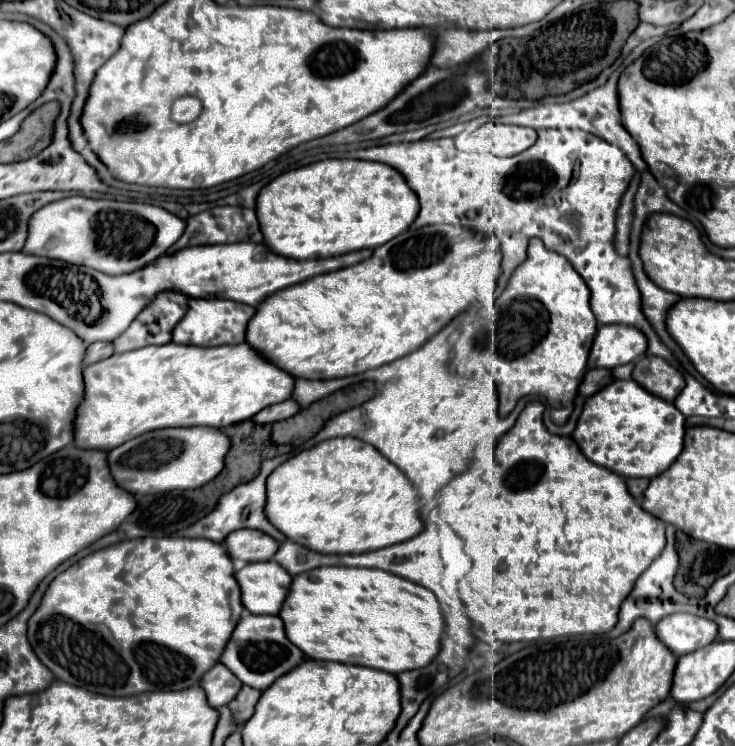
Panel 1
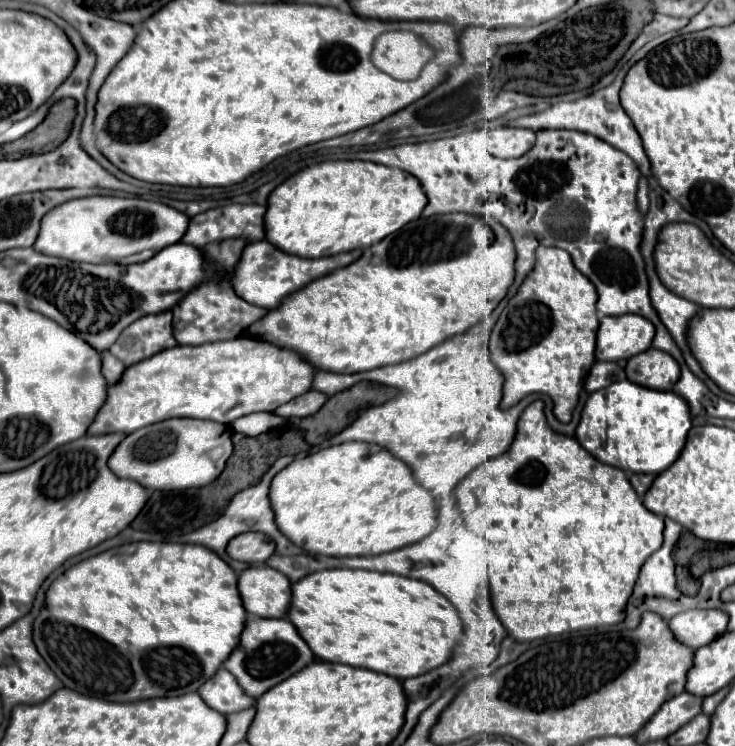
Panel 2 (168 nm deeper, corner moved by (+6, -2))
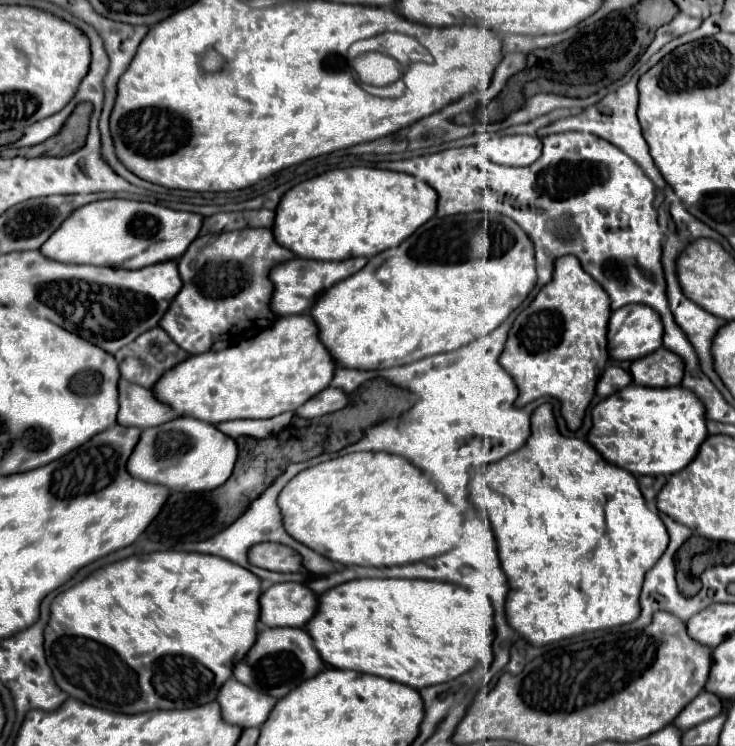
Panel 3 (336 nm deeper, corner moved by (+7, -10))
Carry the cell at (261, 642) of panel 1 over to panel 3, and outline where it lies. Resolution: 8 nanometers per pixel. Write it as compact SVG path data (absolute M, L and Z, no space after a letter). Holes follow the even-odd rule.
M261 628L255 646L249 650L249 654L235 666L235 678L249 688L269 694L273 698L283 698L293 688L297 688L301 682L313 678L325 668L325 662L321 660L319 652L315 650L313 638L305 630L277 630L277 628Z

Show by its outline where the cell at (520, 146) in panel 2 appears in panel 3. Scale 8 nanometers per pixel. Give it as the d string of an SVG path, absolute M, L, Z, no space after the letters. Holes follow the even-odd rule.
M499 136L485 142L483 152L497 164L531 166L541 156L541 138L537 136Z

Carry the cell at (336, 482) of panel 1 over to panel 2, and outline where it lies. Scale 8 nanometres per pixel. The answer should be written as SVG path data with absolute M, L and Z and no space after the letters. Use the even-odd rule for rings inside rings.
M344 442L344 444L336 444L336 446L328 446L320 452L308 454L306 458L298 458L294 462L290 462L286 468L282 468L270 484L270 506L274 510L274 520L276 526L280 528L280 532L298 548L302 548L304 552L310 554L324 554L324 556L370 556L370 554L382 554L382 552L392 552L398 550L402 546L414 544L422 538L426 538L434 528L436 528L436 500L428 494L426 488L422 488L410 474L410 470L406 468L404 462L400 462L398 458L390 456L384 448L376 446L376 444L364 444L364 442Z

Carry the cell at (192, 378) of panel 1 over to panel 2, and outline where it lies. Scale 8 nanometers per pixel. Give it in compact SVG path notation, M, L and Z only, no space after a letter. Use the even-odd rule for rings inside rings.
M242 336L202 346L174 346L126 366L120 380L106 386L106 400L86 434L130 434L170 418L232 424L236 418L252 412L274 412L278 406L302 396L310 390L314 372L296 352L256 338Z

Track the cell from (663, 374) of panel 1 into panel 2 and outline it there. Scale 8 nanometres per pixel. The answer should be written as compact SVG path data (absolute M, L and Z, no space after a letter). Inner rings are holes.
M648 348L628 360L626 378L650 390L672 390L680 378L680 366L670 354Z

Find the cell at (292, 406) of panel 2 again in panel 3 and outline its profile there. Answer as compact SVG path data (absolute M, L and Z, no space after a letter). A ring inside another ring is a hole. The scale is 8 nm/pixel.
M325 388L317 396L313 396L309 402L305 402L297 414L301 418L317 418L335 410L341 410L347 406L347 394L339 388Z

